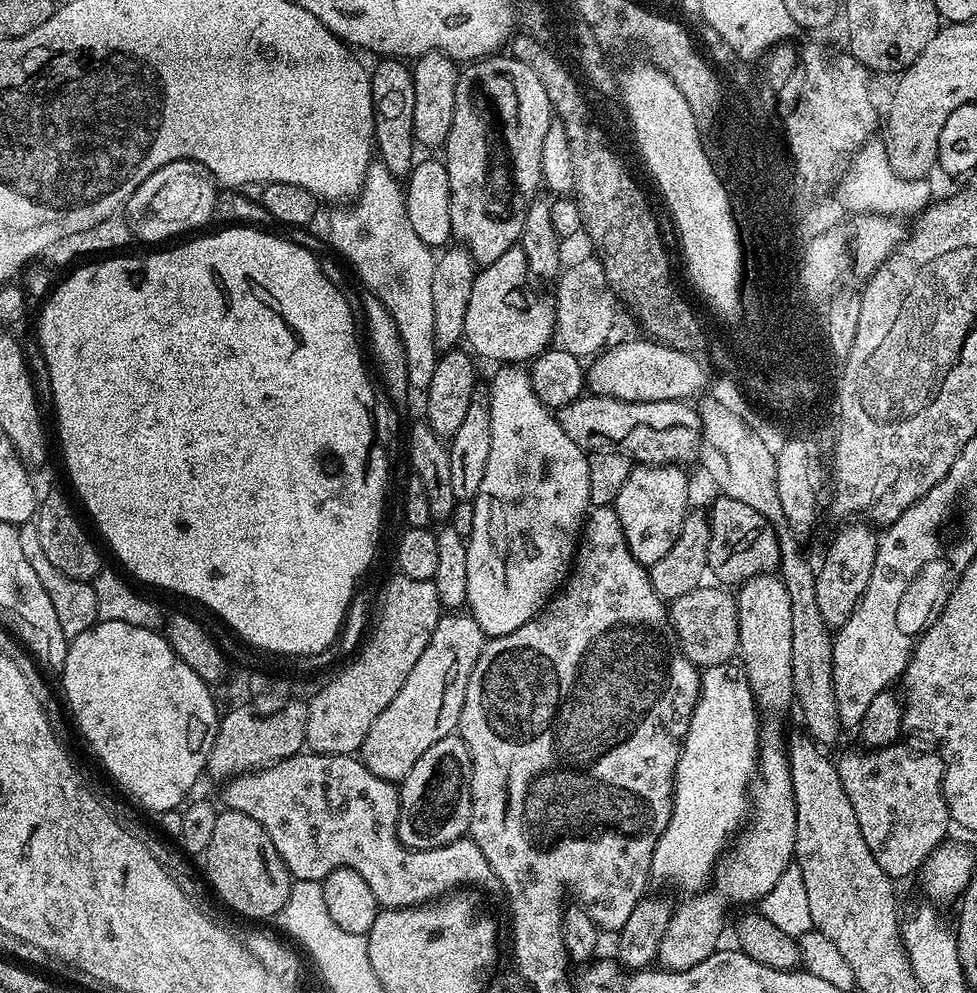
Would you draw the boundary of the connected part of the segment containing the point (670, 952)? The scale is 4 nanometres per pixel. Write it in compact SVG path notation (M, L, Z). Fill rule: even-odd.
M772 716L768 721L763 721L758 749L758 771L750 788L750 819L736 833L727 852L720 857L714 869L714 885L716 884L717 893L701 890L691 898L685 899L688 901L680 909L677 907L673 911L672 920L668 923L668 929L660 943L658 964L661 969L681 972L690 966L698 966L698 962L710 958L713 952L721 947L720 931L724 928L724 915L727 914L728 907L731 904L748 904L751 900L753 902L763 900L766 894L770 894L770 890L774 890L774 886L778 886L784 871L793 867L796 854L796 799L792 789L785 740L786 736L780 733L778 717Z

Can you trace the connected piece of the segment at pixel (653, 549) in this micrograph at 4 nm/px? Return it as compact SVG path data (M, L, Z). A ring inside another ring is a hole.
M640 464L633 467L630 478L626 478L622 485L614 507L618 522L622 522L630 554L634 554L640 564L651 566L658 562L677 542L679 531L690 511L688 478L689 473L675 464Z

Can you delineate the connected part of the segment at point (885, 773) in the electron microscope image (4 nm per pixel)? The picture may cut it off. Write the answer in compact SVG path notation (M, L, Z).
M900 747L848 752L838 760L840 781L850 798L850 806L854 806L854 814L858 818L862 838L866 838L866 846L870 846L870 854L874 854L874 862L878 862L878 866L882 866L885 874L896 882L900 882L903 876L915 877L933 850L945 843L947 836L944 835L947 834L948 828L950 829L948 803L942 787L944 761L933 753L931 756L928 752L916 753Z

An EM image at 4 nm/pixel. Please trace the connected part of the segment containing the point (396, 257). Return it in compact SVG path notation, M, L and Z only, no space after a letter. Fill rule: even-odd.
M374 162L368 167L364 185L360 195L356 197L349 212L340 212L332 220L332 244L352 263L354 271L360 275L367 291L380 300L382 306L390 312L401 336L405 348L406 374L409 376L409 389L426 390L430 386L430 378L434 378L434 366L438 359L438 349L434 338L434 266L436 256L433 249L414 234L414 226L410 226L410 218L406 214L404 194L406 188L394 174L386 170L386 166Z

